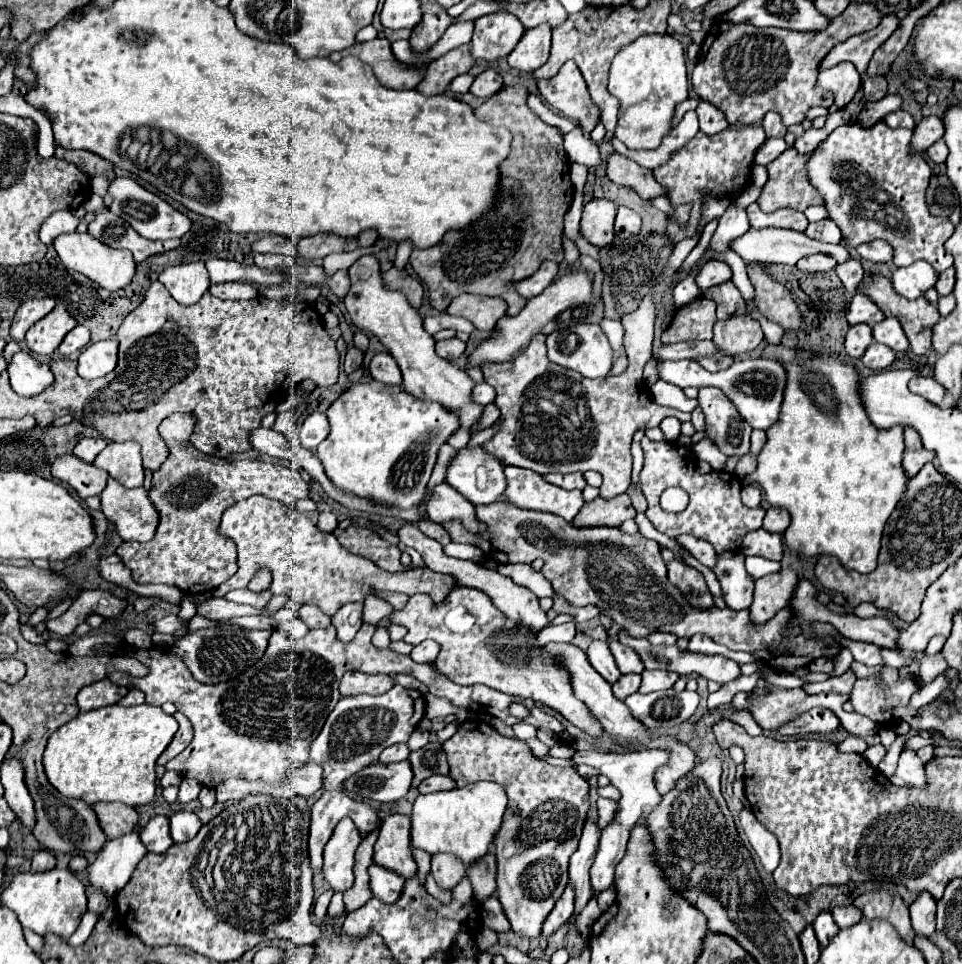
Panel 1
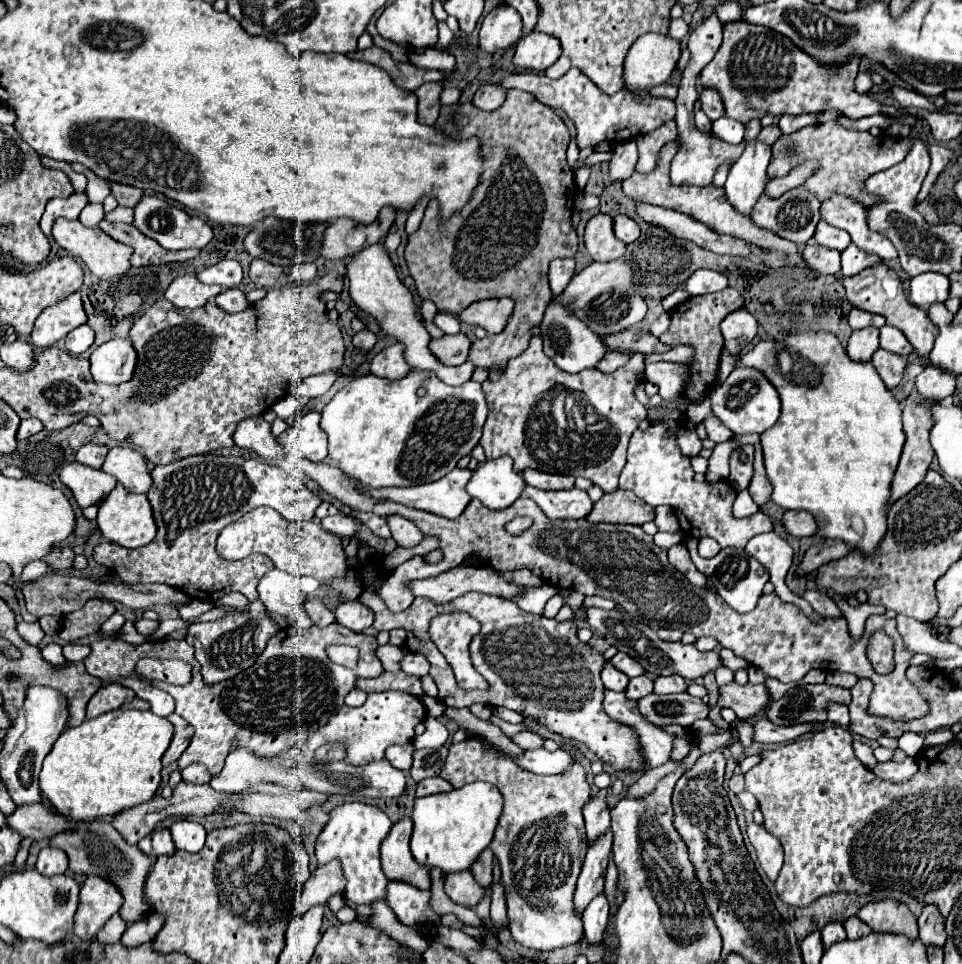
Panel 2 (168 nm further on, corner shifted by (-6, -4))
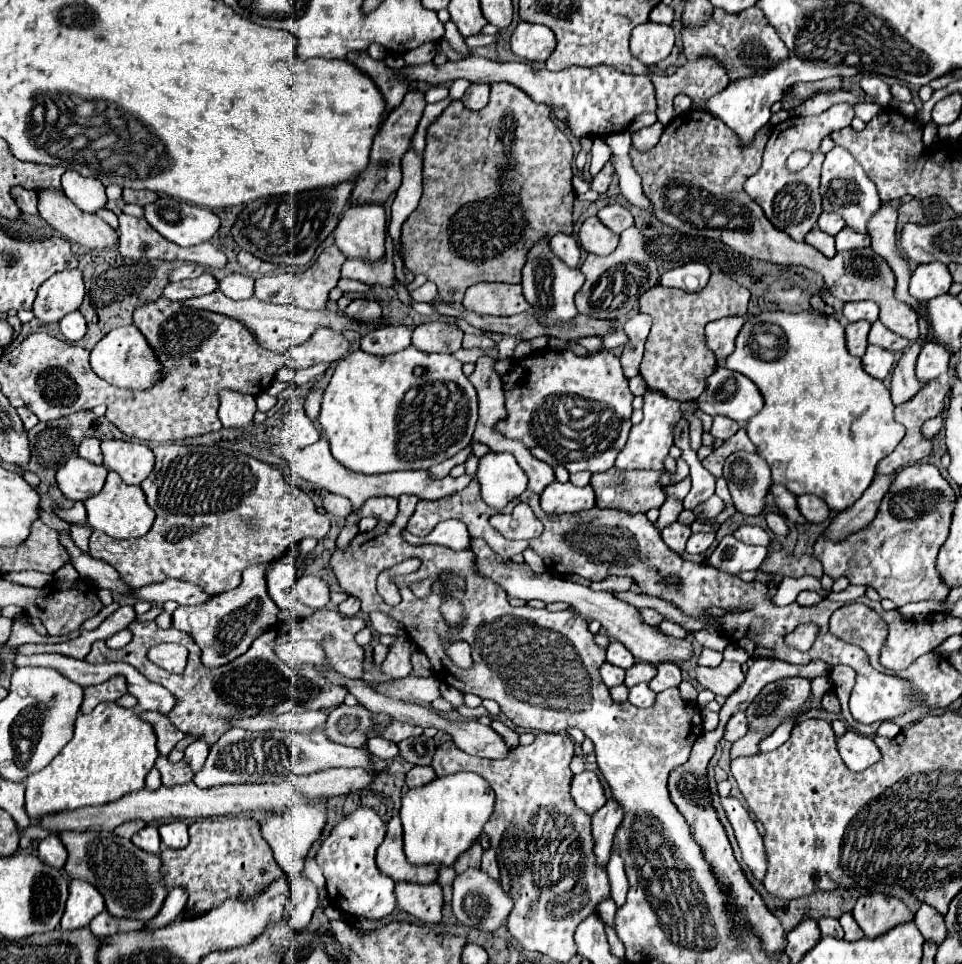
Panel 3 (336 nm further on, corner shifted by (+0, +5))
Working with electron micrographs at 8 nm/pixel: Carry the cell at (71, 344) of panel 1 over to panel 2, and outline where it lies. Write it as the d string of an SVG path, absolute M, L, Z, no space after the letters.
M82 324L78 328L74 328L66 338L64 338L64 346L70 354L84 354L90 346L94 344L94 332L88 324Z

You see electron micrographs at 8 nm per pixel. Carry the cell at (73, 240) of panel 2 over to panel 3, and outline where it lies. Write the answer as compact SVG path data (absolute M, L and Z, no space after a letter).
M44 189L38 193L38 211L40 211L40 217L46 219L46 223L60 231L66 239L86 247L88 251L104 251L104 249L112 249L116 243L118 243L118 231L112 229L108 223L104 223L102 219L98 219L96 215L92 213L82 213L64 193L60 191L50 191L50 189Z

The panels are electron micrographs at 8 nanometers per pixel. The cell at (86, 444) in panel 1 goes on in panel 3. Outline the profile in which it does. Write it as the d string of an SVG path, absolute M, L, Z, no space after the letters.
M86 437L80 447L78 447L78 455L82 459L88 459L96 465L102 463L102 451L100 451L100 439L94 439L94 437Z

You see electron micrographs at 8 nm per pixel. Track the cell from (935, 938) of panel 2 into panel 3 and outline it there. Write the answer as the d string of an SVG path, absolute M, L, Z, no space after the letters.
M922 903L922 907L918 909L918 913L914 917L914 923L924 939L934 941L934 943L942 943L946 939L944 917L934 907Z

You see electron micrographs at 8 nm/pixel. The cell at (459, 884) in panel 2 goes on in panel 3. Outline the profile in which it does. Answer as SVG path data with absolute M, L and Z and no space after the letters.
M466 869L464 873L456 875L454 879L454 897L452 897L452 909L458 917L458 921L476 927L480 931L488 931L492 933L494 929L498 929L508 913L512 911L512 899L508 897L508 893L502 891L500 883L494 881L492 877L488 877L486 873L482 873L480 869Z

